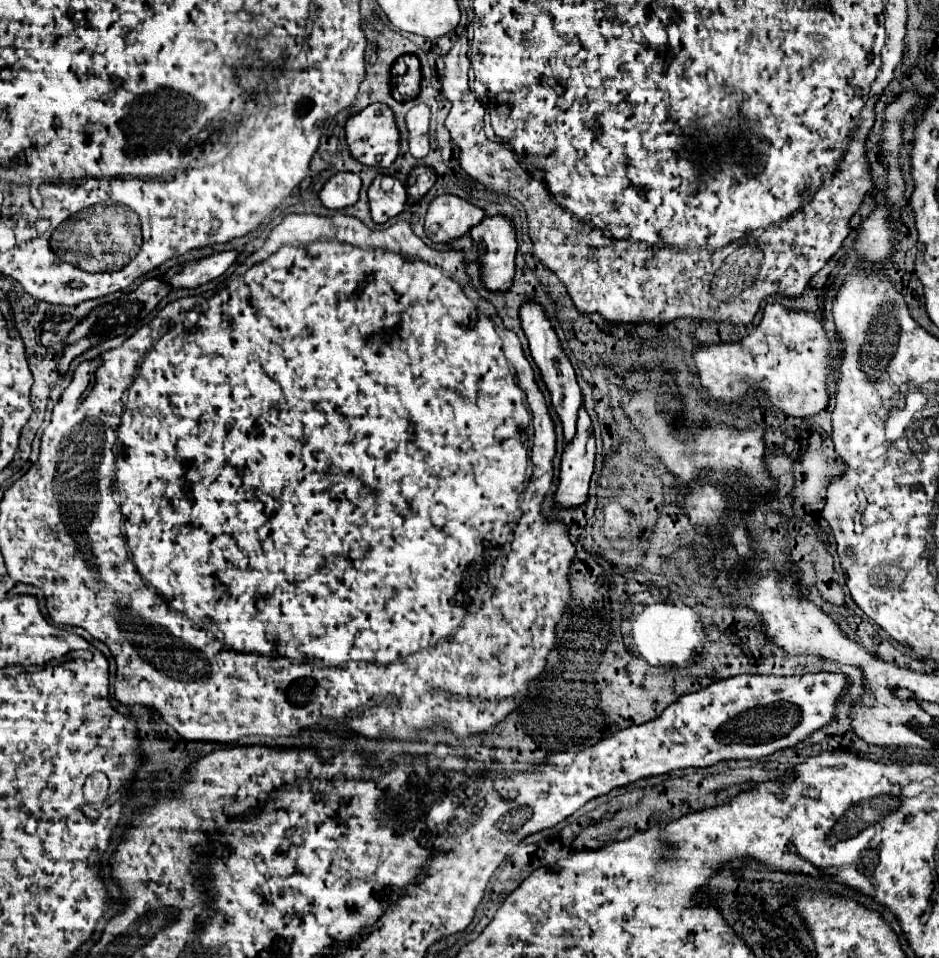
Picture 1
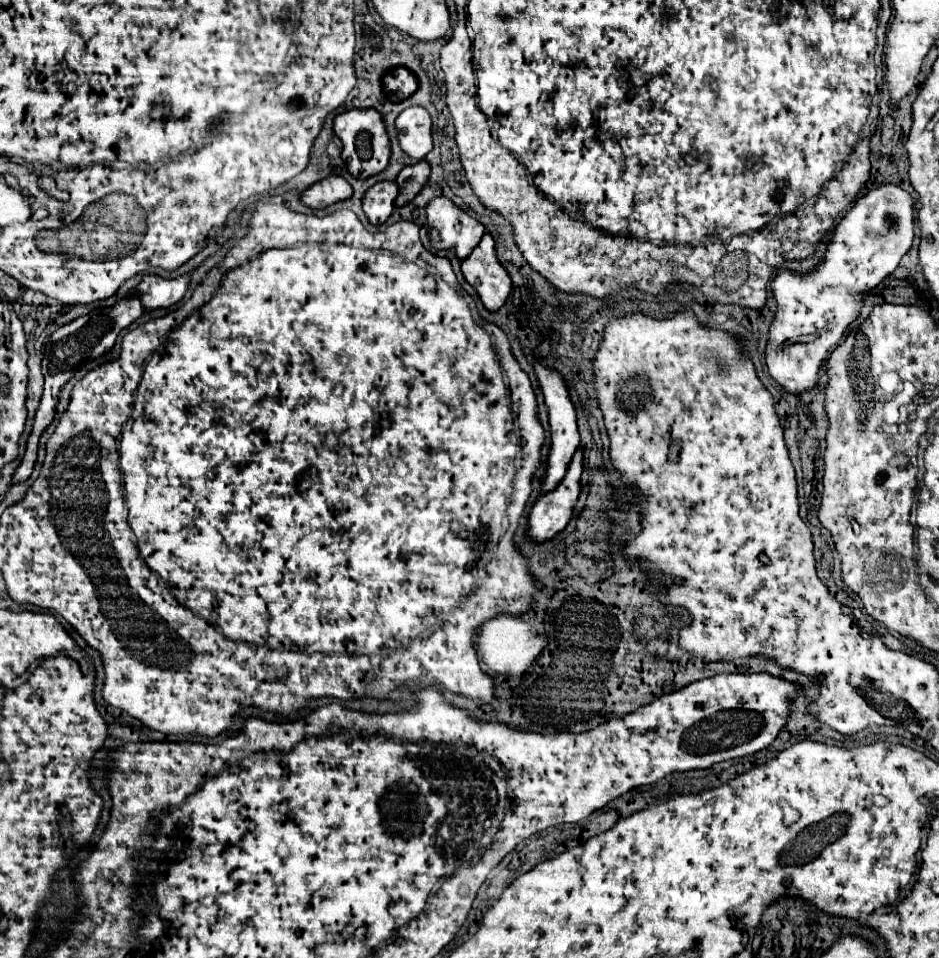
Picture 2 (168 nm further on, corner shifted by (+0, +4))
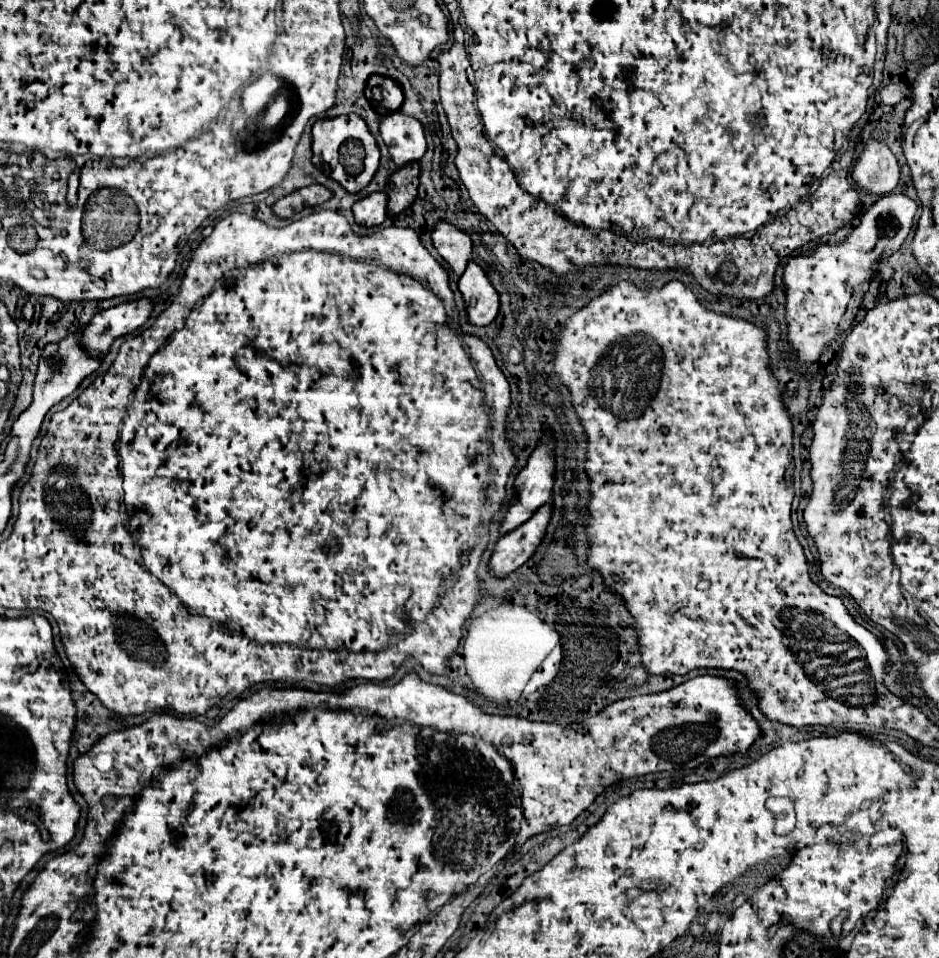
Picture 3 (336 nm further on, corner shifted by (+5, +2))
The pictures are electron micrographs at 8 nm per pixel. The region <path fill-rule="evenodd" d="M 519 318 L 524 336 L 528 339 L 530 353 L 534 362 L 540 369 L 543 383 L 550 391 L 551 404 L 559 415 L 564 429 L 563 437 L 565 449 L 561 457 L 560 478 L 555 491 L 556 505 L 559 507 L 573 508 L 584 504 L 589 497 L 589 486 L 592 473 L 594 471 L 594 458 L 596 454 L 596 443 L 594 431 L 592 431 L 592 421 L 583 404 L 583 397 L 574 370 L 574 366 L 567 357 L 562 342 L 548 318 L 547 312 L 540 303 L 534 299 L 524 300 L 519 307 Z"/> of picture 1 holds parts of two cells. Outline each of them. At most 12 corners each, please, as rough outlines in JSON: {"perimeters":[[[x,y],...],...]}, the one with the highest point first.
{"perimeters":[[[524,300],[519,318],[550,391],[565,444],[583,397],[547,312]],[[584,404],[565,444],[556,505],[584,504],[596,443]]]}

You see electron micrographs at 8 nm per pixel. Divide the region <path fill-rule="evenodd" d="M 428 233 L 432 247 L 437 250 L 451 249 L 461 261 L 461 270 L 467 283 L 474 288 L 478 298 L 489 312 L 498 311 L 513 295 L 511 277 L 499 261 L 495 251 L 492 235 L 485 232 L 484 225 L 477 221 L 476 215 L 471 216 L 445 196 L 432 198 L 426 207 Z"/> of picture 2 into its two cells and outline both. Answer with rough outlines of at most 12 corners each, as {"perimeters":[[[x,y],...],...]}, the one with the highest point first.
{"perimeters":[[[445,196],[426,207],[432,247],[463,261],[484,225]],[[492,235],[461,262],[464,279],[489,312],[513,295]]]}

